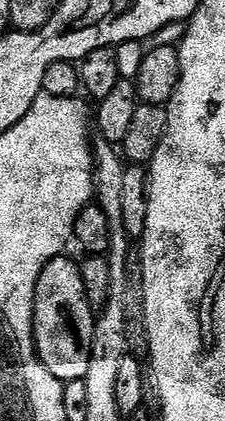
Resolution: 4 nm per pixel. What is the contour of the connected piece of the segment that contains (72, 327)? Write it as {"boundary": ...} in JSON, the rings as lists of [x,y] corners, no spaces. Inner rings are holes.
{"boundary":[[[65,253],[58,255],[46,265],[43,273],[39,273],[33,302],[33,340],[37,356],[64,384],[84,379],[91,365],[95,322],[95,308],[87,301],[87,289],[83,289],[81,264],[67,256]]]}

